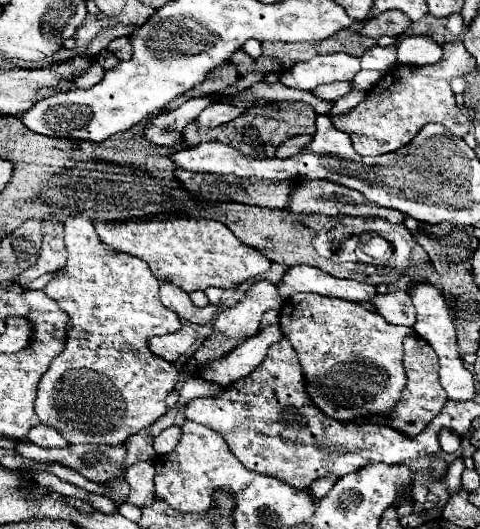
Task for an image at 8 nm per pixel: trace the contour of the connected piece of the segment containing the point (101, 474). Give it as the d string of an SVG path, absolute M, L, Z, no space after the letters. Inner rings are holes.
M19 441L17 453L39 461L39 463L59 463L81 473L93 483L105 483L113 479L125 459L125 445L67 445L63 449L43 449L31 441Z

